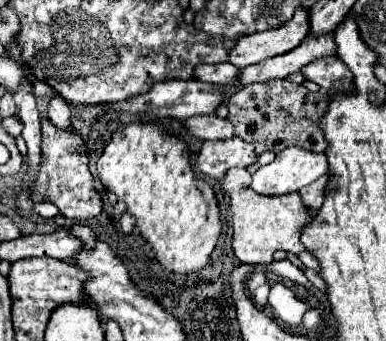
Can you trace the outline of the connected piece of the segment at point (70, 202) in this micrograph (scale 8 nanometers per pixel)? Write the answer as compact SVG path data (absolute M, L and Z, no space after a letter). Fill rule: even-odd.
M49 119L41 121L43 127L43 143L41 143L41 163L39 173L35 177L35 185L31 185L31 201L49 201L59 207L61 215L67 219L91 219L101 213L101 197L93 187L93 175L87 167L87 151L83 141L75 137L71 131L59 131L51 125Z

